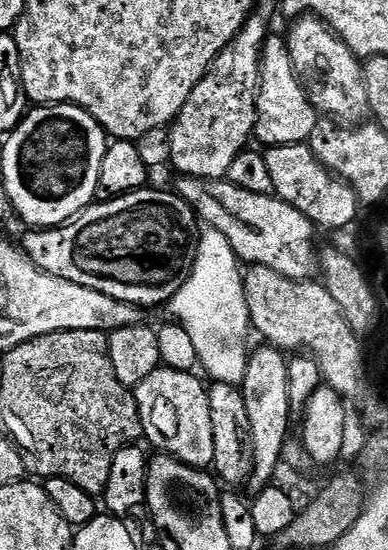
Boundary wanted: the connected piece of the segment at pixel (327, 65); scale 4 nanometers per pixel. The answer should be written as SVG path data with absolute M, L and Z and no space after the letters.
M301 16L291 26L292 31L286 34L290 60L313 108L321 115L344 124L359 123L363 119L360 117L369 113L361 59L346 48L339 34L332 33L321 18Z

